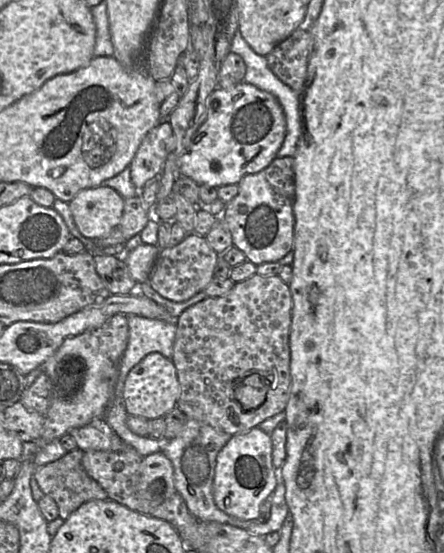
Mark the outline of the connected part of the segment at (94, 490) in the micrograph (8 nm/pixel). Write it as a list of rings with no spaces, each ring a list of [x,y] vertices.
[[[74,449],[68,451],[58,460],[35,468],[34,476],[45,495],[52,497],[59,509],[59,516],[65,520],[83,503],[91,500],[108,499],[104,489],[93,480],[82,466],[84,451]]]

